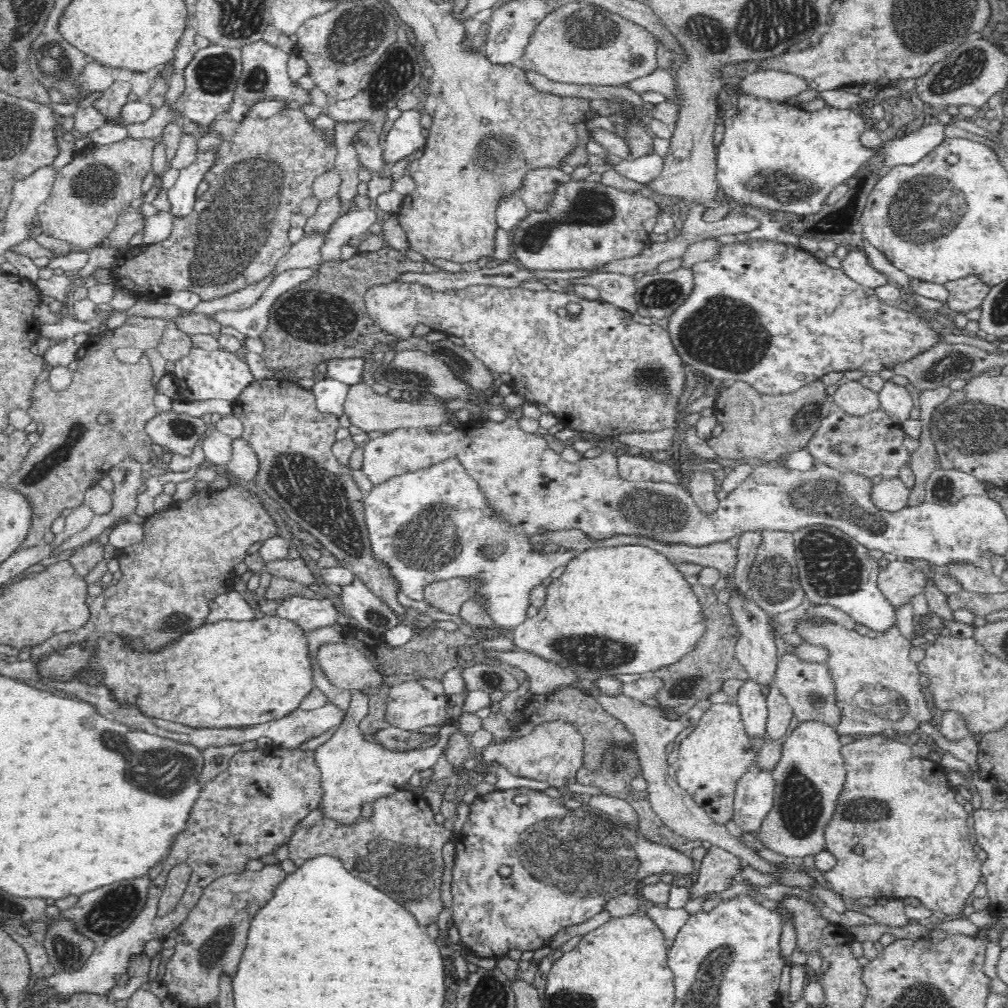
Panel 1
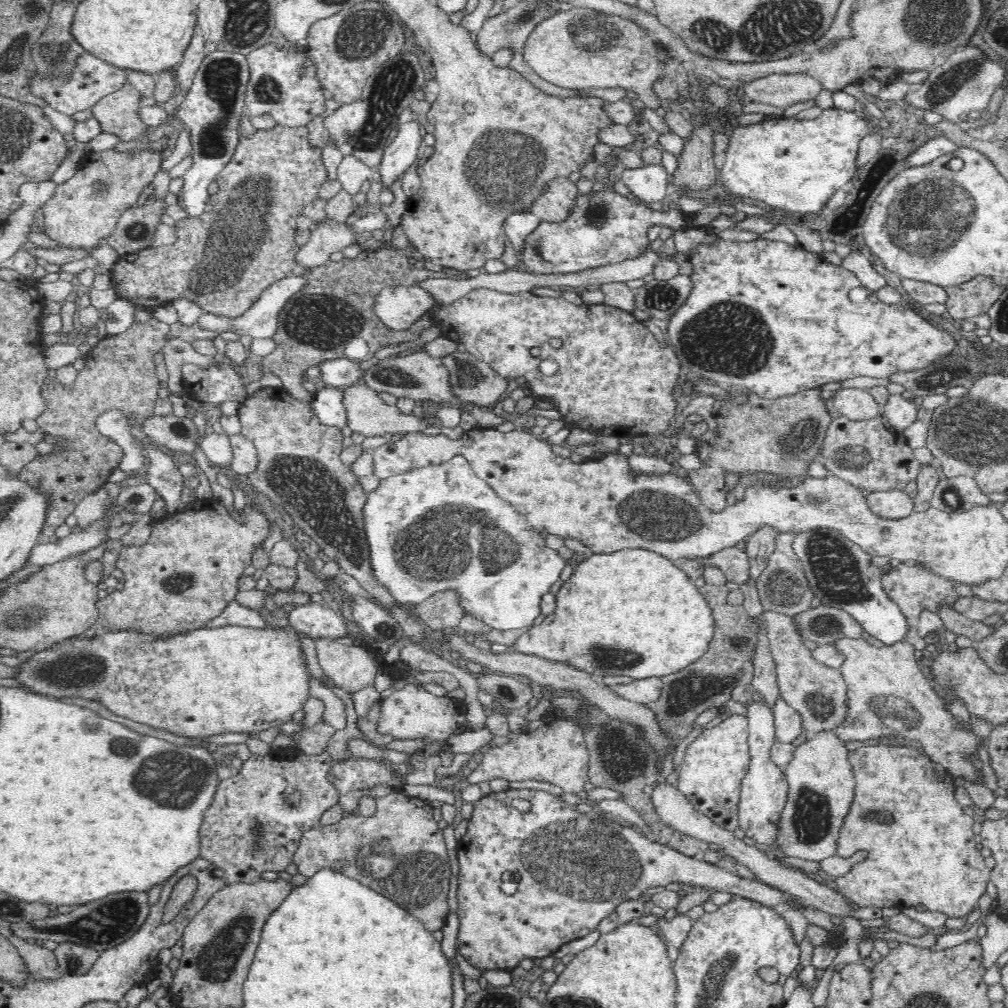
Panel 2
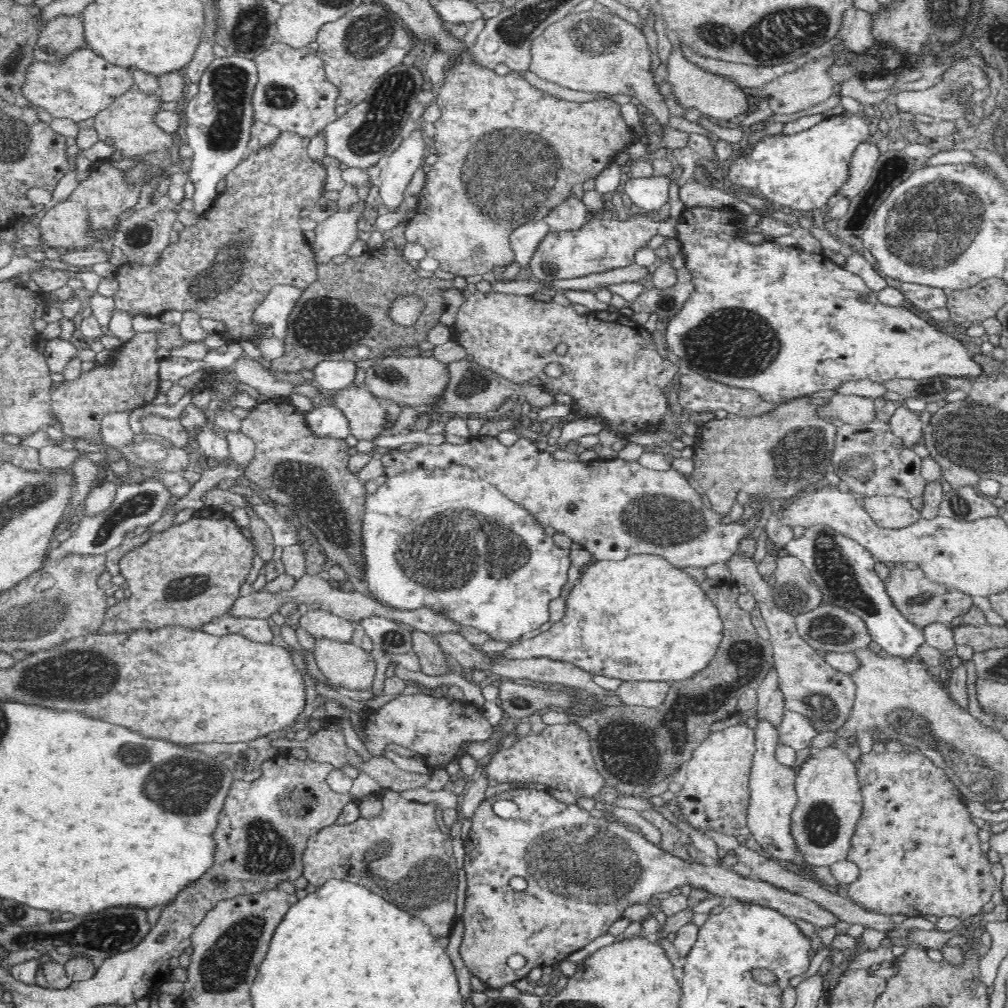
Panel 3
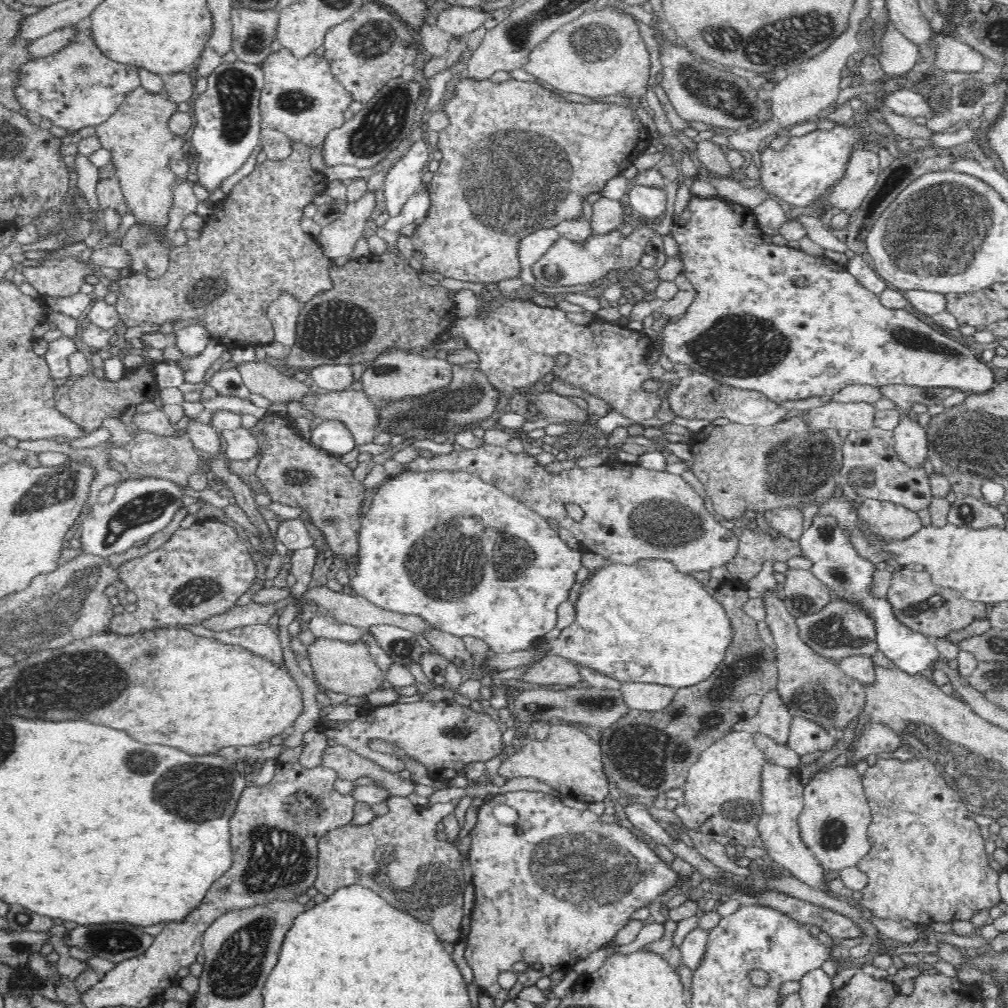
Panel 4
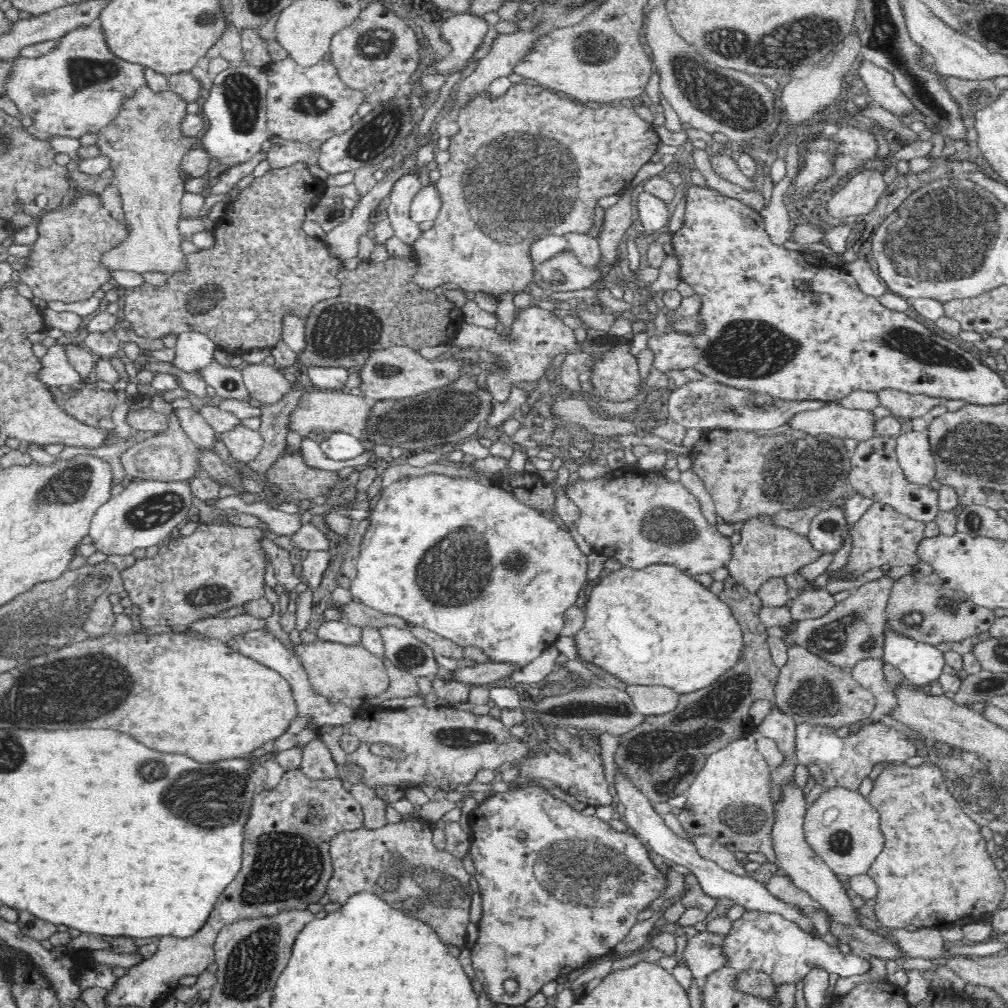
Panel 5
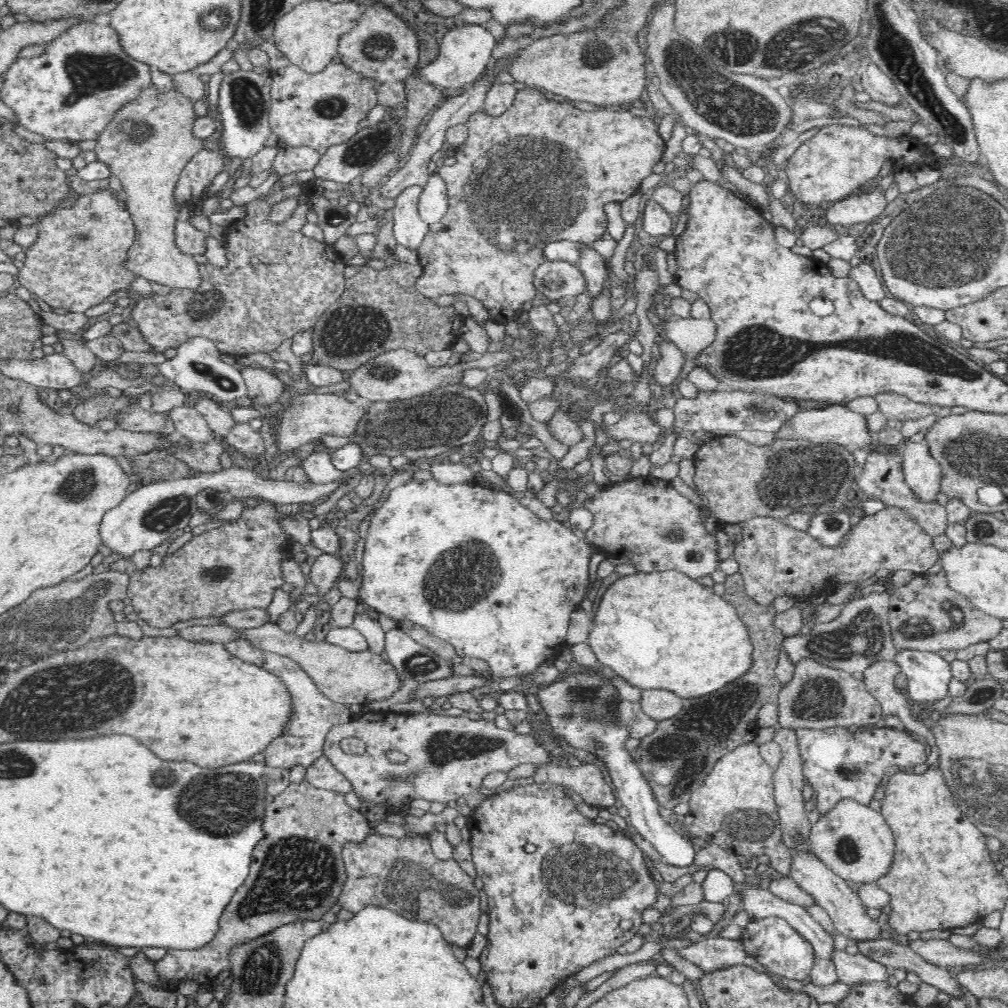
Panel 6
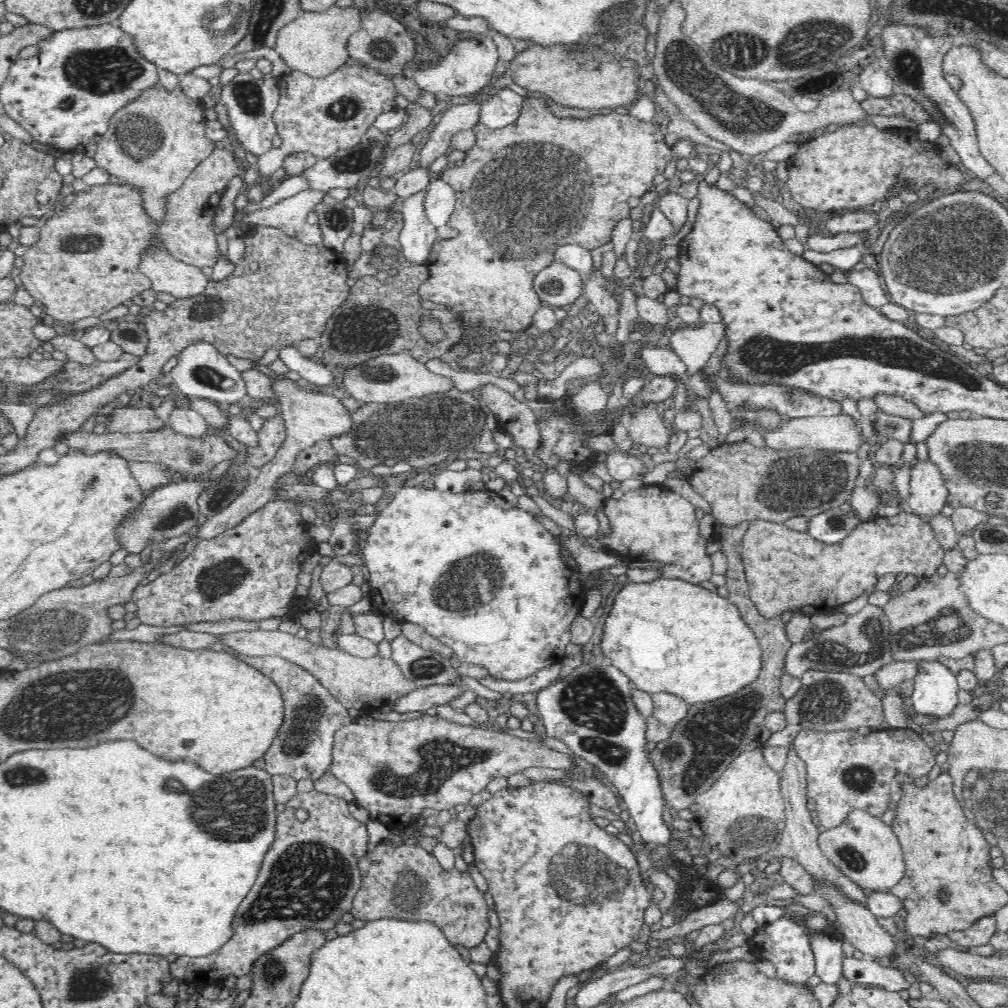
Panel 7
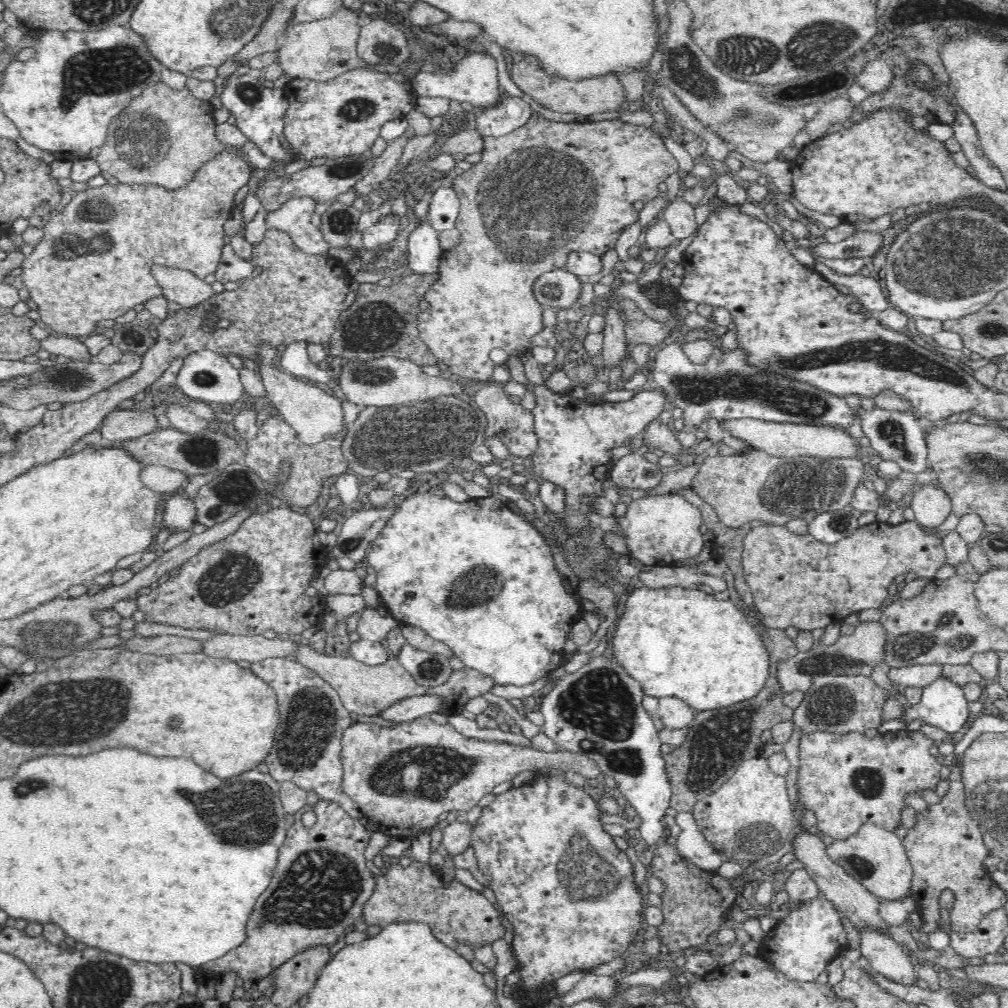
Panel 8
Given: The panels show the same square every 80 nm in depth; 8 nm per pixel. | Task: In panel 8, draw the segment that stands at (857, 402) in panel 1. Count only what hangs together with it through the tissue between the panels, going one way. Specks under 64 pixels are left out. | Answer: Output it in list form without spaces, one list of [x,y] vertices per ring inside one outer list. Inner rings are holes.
[[[731,418],[721,423],[725,434],[736,436],[748,446],[764,449],[774,456],[854,456],[861,452],[850,429],[826,423],[779,423],[755,418]]]

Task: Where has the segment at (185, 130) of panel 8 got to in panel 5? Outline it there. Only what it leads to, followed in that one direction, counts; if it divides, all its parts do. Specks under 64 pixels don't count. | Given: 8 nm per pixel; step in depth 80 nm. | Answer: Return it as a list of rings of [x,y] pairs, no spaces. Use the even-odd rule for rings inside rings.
[[[147,86],[138,88],[129,96],[120,108],[120,112],[96,134],[97,147],[101,154],[110,157],[111,170],[116,177],[125,220],[129,224],[129,236],[113,250],[102,254],[100,262],[104,266],[115,270],[142,272],[164,272],[167,276],[178,270],[186,270],[184,252],[181,248],[183,236],[178,229],[178,223],[183,215],[180,200],[184,194],[184,180],[179,175],[182,156],[192,150],[194,140],[182,135],[179,131],[180,119],[188,114],[188,102],[184,102],[177,94],[170,90],[154,92]]]

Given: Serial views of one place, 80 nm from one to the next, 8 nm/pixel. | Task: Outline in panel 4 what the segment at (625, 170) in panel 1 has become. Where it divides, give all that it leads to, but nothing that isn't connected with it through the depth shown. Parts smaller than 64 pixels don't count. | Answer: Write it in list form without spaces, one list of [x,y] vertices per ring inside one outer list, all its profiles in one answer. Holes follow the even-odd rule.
[[[635,183],[628,188],[628,200],[636,212],[637,218],[658,221],[666,211],[666,190],[662,187],[651,187]]]

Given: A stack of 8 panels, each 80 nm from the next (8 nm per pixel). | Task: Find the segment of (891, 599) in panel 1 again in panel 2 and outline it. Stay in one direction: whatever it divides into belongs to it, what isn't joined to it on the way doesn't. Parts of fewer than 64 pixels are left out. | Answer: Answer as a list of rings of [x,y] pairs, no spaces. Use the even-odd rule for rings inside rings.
[[[905,563],[890,566],[881,576],[882,588],[885,593],[898,605],[906,620],[916,620],[922,608],[928,608],[930,612],[936,614],[936,608],[954,607],[954,599],[960,598],[954,584],[946,578],[932,574],[929,570],[919,566],[906,566]]]

